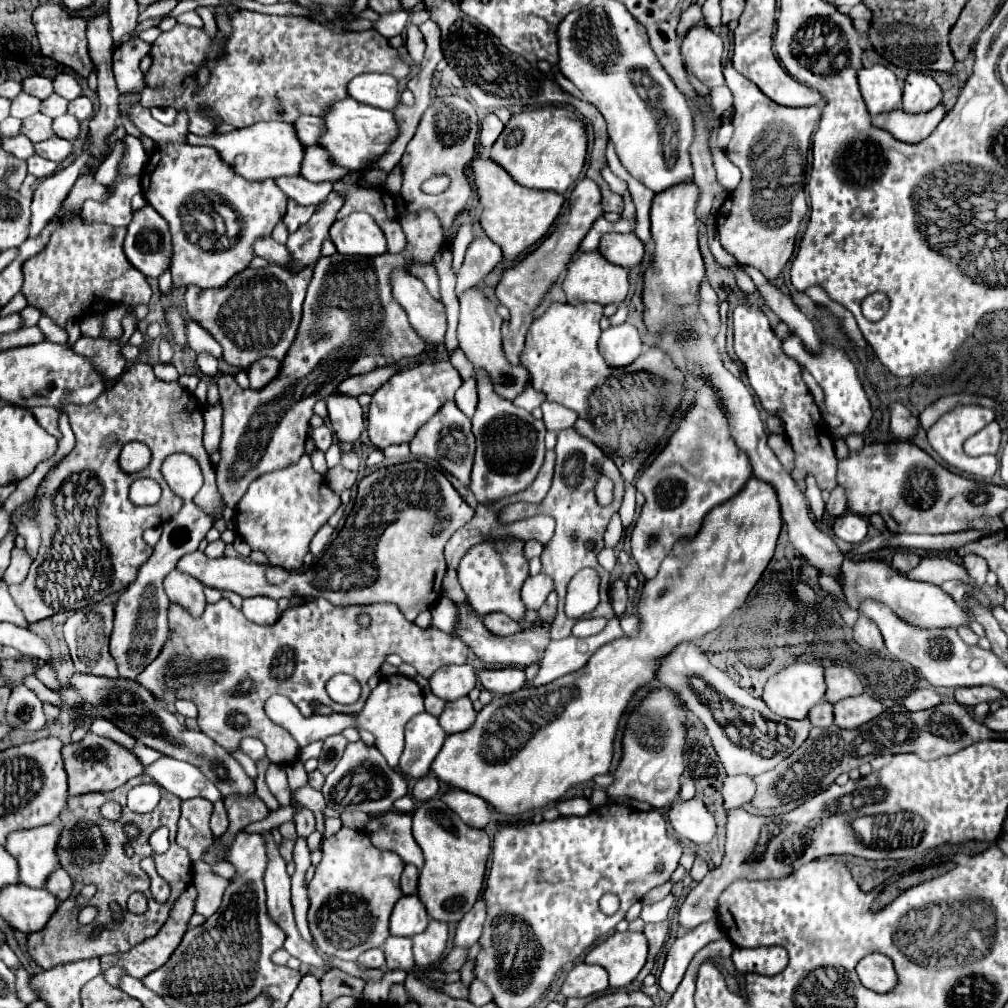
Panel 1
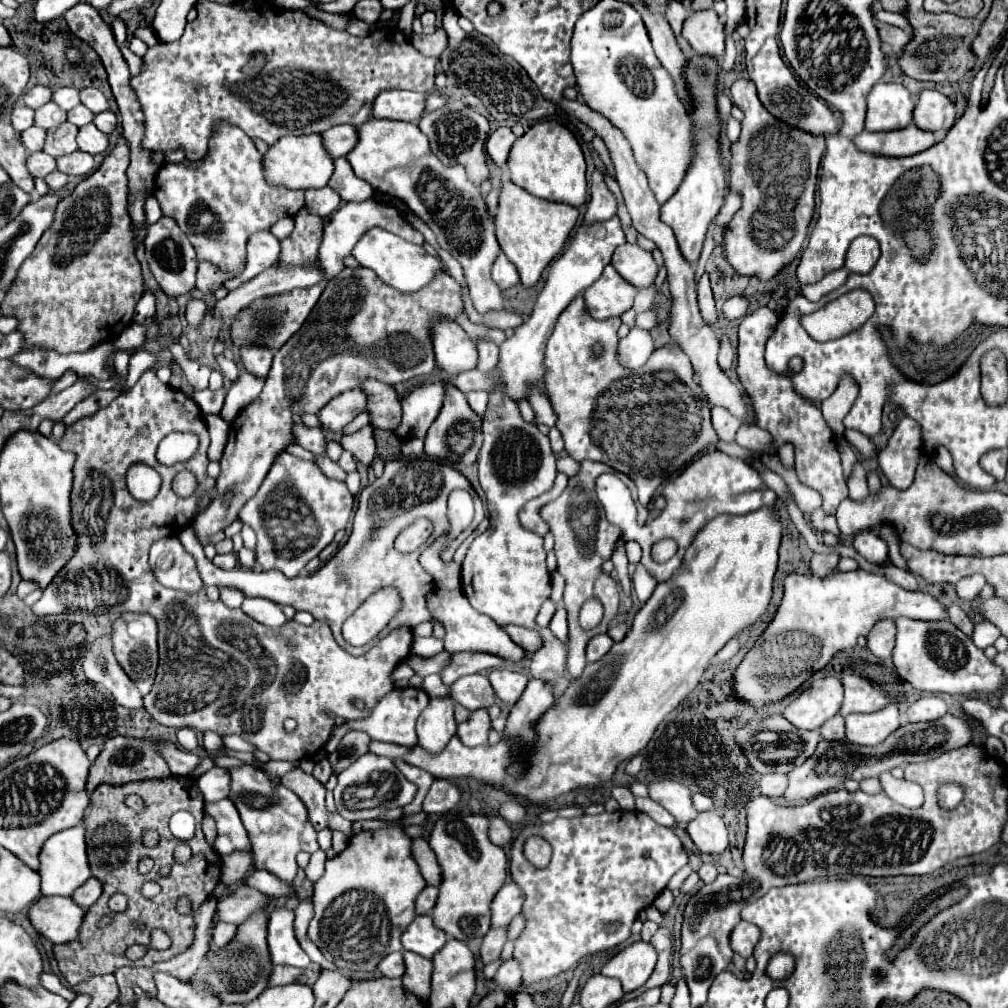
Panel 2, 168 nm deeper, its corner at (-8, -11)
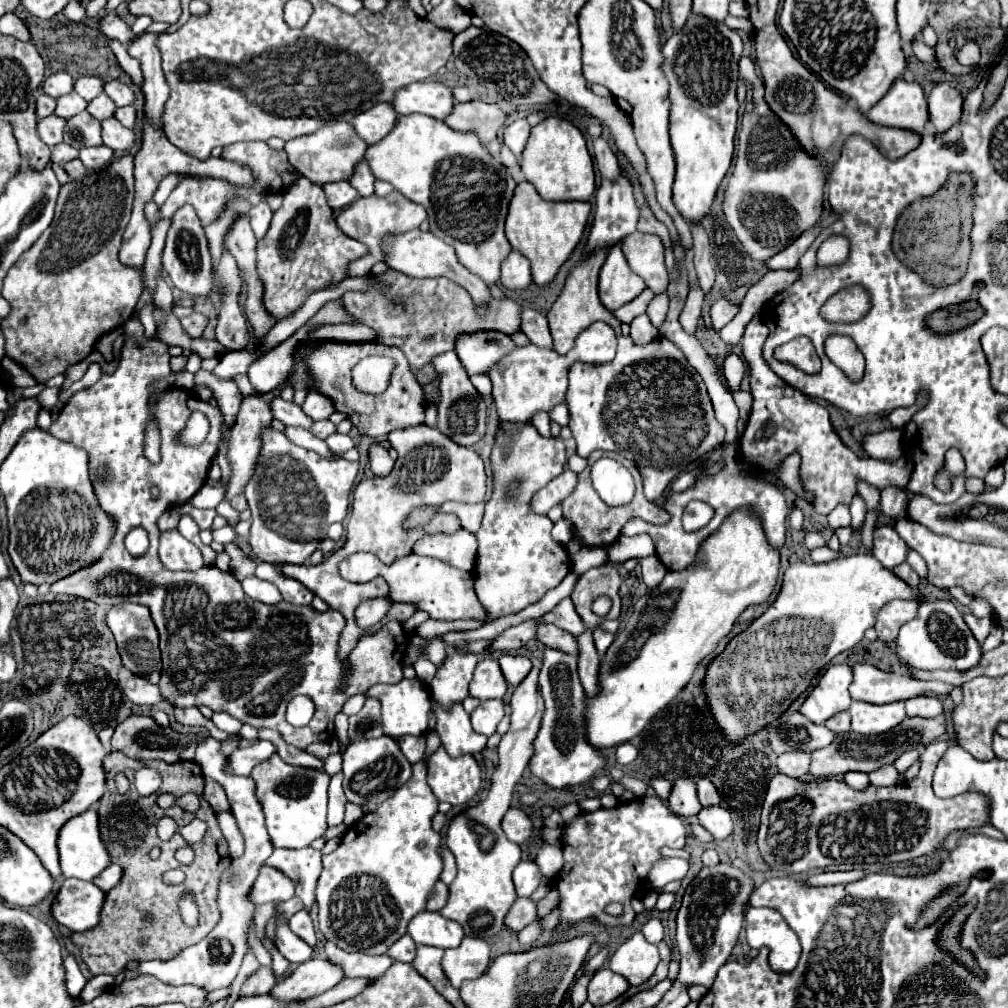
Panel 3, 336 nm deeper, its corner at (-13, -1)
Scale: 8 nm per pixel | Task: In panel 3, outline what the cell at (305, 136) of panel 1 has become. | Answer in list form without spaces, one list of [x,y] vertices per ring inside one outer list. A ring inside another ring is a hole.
[[[384,102],[384,104],[372,106],[366,112],[360,112],[352,124],[358,136],[366,144],[376,144],[396,126],[396,120],[398,120],[398,112],[392,112],[390,102]]]

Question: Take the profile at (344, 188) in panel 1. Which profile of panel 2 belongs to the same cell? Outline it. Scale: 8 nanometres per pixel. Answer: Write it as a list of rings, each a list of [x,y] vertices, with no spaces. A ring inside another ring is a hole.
[[[369,198],[369,200],[363,200],[363,202],[345,202],[345,204],[329,218],[329,224],[327,224],[325,230],[323,230],[323,242],[321,242],[321,246],[319,246],[319,262],[321,262],[321,266],[325,268],[327,278],[333,278],[335,274],[341,272],[341,268],[343,268],[343,258],[351,254],[351,250],[353,250],[357,238],[359,238],[363,232],[371,230],[373,226],[385,228],[385,230],[389,230],[389,232],[393,232],[393,234],[399,234],[401,238],[407,238],[407,242],[415,242],[415,244],[421,244],[421,242],[423,242],[423,238],[419,238],[419,236],[423,236],[423,234],[417,232],[393,204],[383,202],[383,200],[375,200],[375,198]]]

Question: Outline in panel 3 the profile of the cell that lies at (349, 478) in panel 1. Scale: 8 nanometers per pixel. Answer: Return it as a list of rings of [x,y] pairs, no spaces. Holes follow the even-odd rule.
[[[286,426],[286,428],[284,428],[284,434],[288,436],[290,442],[294,442],[294,444],[298,444],[298,446],[302,446],[302,448],[314,450],[314,452],[318,452],[320,456],[332,460],[326,442],[320,440],[320,438],[316,438],[316,436],[312,436],[310,430],[304,430],[304,428],[288,428],[288,426]]]

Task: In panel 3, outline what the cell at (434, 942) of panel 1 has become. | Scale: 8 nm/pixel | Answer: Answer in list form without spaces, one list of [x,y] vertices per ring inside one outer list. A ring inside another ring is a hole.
[[[464,938],[458,948],[446,950],[442,968],[454,988],[464,980],[474,980],[486,972],[490,962],[490,946],[480,938]]]

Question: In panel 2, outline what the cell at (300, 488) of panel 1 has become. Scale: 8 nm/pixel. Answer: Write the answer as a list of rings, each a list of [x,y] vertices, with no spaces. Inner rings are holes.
[[[281,454],[271,472],[263,480],[259,492],[241,508],[239,520],[253,528],[257,534],[257,562],[261,570],[279,570],[287,578],[295,578],[305,564],[315,558],[327,544],[333,542],[337,530],[345,528],[353,510],[353,496],[347,490],[345,482],[327,478],[317,464],[305,462],[291,454]],[[279,490],[291,494],[299,504],[309,508],[309,516],[291,518],[281,514],[287,508],[285,502],[279,502]]]

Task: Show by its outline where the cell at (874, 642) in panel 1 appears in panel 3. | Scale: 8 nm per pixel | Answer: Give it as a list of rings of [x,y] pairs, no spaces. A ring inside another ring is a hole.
[[[892,600],[888,602],[880,614],[878,614],[878,620],[876,620],[876,634],[878,634],[878,640],[882,642],[890,642],[890,640],[896,640],[898,636],[898,630],[904,622],[912,620],[912,616],[916,616],[918,612],[918,606],[920,606],[920,600]]]

